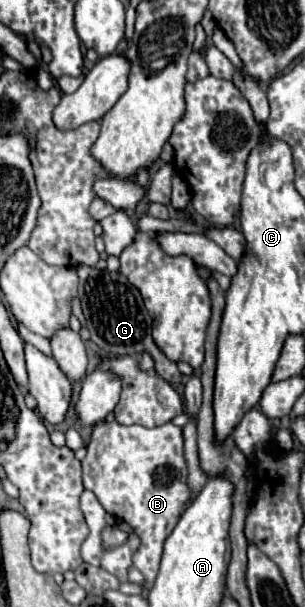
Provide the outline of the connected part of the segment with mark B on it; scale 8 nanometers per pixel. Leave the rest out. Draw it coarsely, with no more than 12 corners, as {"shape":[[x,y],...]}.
{"shape":[[102,421],[84,487],[140,537],[150,591],[192,499],[182,429]]}

